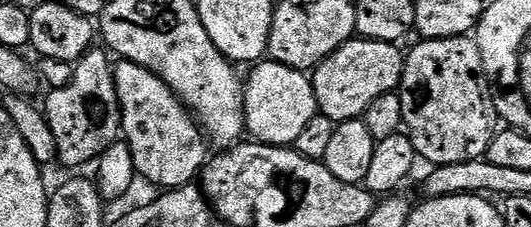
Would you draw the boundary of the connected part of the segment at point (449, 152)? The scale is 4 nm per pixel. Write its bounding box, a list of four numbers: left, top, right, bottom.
[399,36,499,167]

